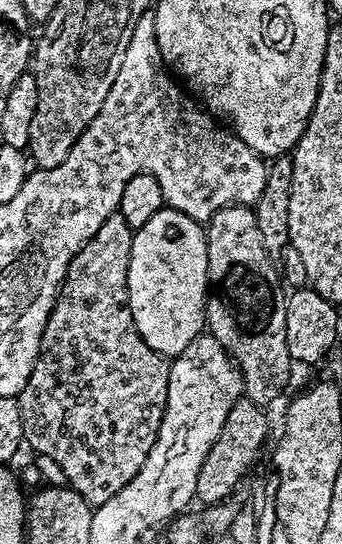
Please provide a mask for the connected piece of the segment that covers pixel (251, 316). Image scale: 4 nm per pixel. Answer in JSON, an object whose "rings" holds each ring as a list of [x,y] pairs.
{"rings":[[[235,205],[225,207],[213,215],[205,228],[206,248],[208,249],[208,298],[206,300],[206,323],[211,331],[213,342],[224,348],[234,360],[238,372],[242,375],[245,398],[253,403],[267,405],[286,387],[290,379],[292,360],[288,353],[286,336],[287,292],[280,282],[280,271],[270,260],[272,251],[264,245],[260,235],[257,217],[253,206]]]}

